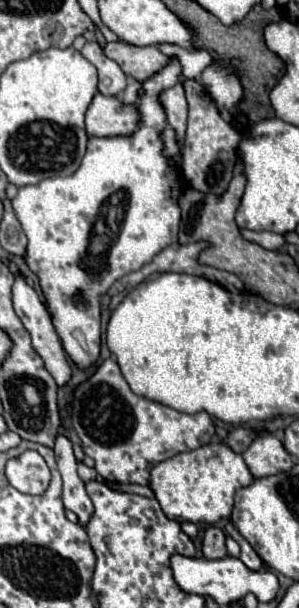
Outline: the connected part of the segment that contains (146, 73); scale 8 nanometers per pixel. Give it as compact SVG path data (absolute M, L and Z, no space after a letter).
M108 42L104 54L118 62L126 76L134 76L140 82L148 80L150 76L160 72L166 64L170 64L170 58L162 54L156 46L140 48L126 42Z

